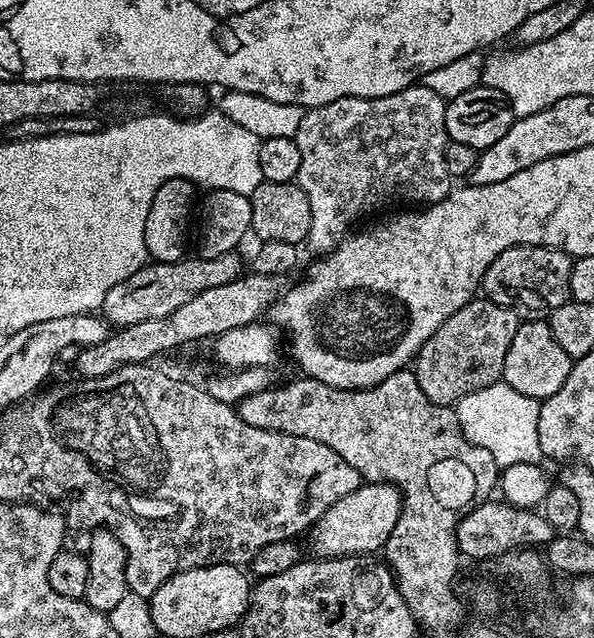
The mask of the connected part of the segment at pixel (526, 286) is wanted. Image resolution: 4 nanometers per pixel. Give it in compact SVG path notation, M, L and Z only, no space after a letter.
M518 244L493 258L489 262L489 270L485 270L481 292L484 297L502 301L503 288L512 292L527 308L532 308L532 313L543 314L552 308L565 306L571 299L572 257L566 252L556 248L546 248L540 244Z

